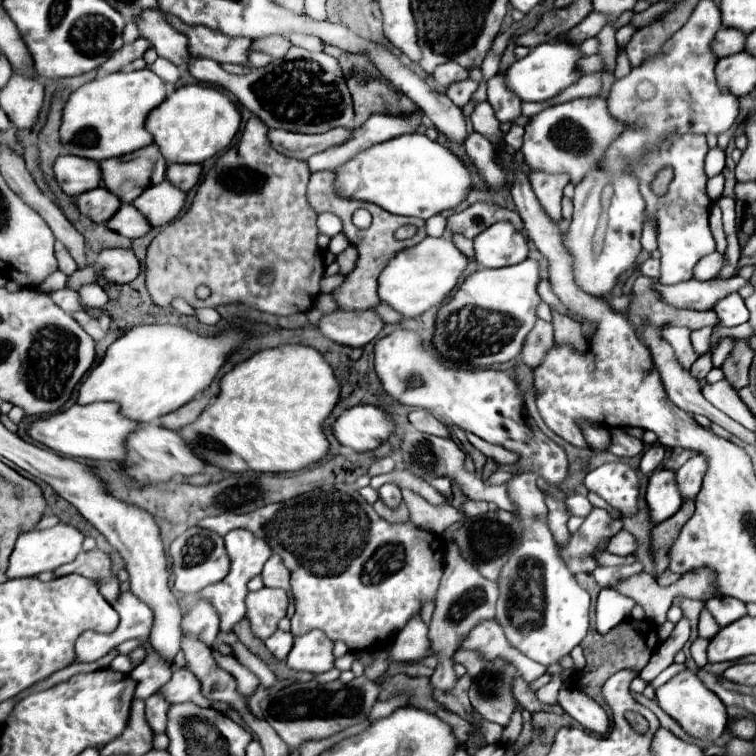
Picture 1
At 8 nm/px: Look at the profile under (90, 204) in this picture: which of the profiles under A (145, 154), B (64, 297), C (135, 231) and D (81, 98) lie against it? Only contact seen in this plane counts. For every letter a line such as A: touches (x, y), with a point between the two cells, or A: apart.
A: touches (113, 193)
B: apart
C: touches (115, 213)
D: apart

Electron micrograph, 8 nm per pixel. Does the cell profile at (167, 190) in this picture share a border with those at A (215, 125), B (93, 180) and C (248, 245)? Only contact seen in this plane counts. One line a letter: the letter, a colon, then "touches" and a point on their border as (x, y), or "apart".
A: apart
B: apart
C: touches (170, 222)

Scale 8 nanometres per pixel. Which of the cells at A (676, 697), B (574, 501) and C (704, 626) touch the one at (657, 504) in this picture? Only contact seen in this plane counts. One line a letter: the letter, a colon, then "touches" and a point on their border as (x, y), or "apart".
A: apart
B: apart
C: apart

